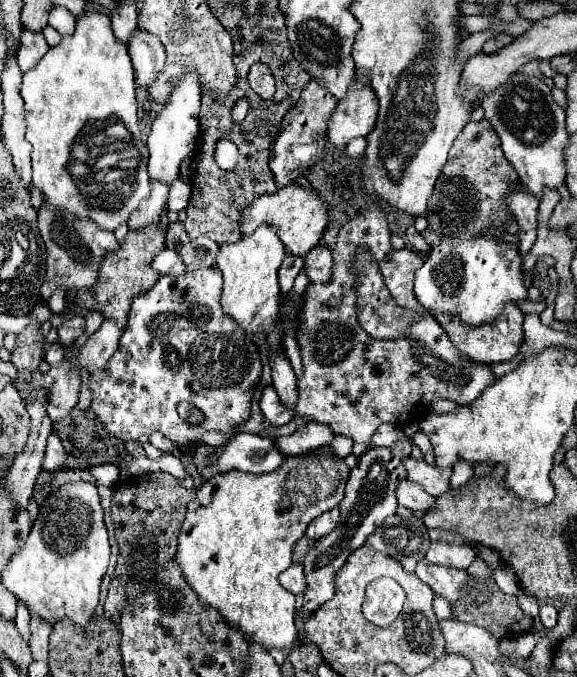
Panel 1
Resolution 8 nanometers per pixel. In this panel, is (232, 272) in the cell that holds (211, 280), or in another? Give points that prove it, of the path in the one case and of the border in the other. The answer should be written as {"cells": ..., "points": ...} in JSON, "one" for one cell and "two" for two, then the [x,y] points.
{"cells":"two","points":[[215,265],[219,268],[223,277],[220,293],[222,311],[241,328]]}

